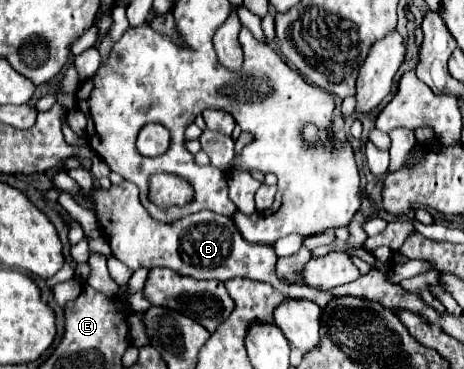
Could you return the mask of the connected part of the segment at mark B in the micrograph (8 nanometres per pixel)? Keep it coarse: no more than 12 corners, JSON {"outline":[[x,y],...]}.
{"outline":[[67,171],[133,271],[267,281],[321,307],[337,299],[277,279],[271,247],[225,215],[153,219],[129,181]]}

